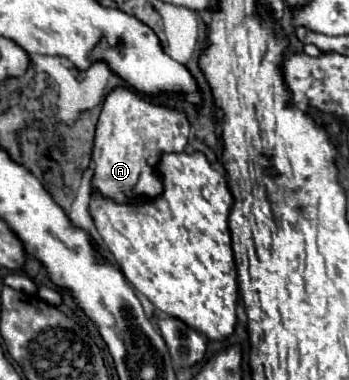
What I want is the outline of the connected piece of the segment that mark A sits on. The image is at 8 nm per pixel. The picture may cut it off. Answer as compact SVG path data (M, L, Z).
M115 87L103 101L93 141L93 179L91 185L105 197L125 203L133 197L155 197L161 183L155 165L161 153L181 153L187 145L191 123L187 115L169 105L151 103L131 87Z

